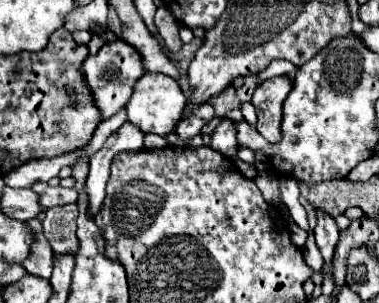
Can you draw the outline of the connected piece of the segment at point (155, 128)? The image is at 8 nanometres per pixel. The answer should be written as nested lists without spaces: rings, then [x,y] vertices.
[[[146,72],[134,86],[134,94],[126,104],[126,114],[128,114],[128,122],[138,126],[142,132],[166,136],[176,128],[184,104],[186,104],[186,96],[182,94],[176,80],[170,80],[168,76],[160,76],[158,72]]]

